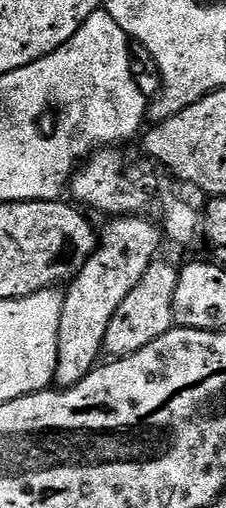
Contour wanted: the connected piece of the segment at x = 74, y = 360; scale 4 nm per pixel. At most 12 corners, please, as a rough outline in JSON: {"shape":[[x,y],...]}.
{"shape":[[145,215],[101,229],[62,297],[54,384],[99,363],[108,322],[164,244]]}

